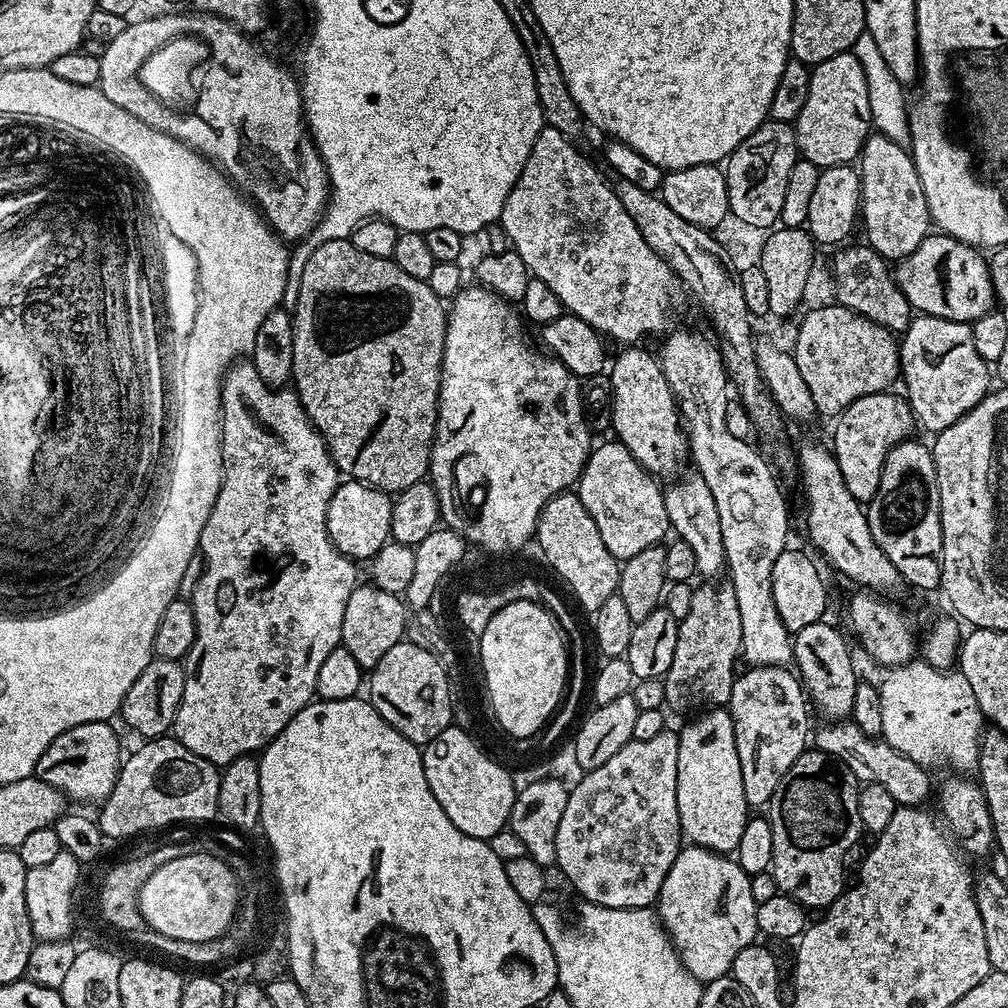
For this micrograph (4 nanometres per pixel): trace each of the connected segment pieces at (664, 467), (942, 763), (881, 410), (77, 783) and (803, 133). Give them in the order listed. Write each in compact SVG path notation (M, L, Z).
M626 346L613 362L610 364L610 372L612 368L612 428L616 431L615 439L626 446L626 450L630 450L630 454L634 454L634 458L642 467L644 467L649 474L659 478L661 481L668 482L677 475L676 471L679 470L680 464L688 464L690 460L690 453L688 451L688 434L680 419L680 410L676 406L676 399L670 390L670 386L664 377L664 371L660 368L660 361L655 355L640 349L640 346Z
M914 658L909 664L899 664L897 668L889 668L883 673L884 681L879 681L880 697L882 698L882 730L880 736L894 750L898 750L898 754L902 754L906 758L910 758L915 764L920 764L925 770L931 769L931 764L936 768L953 768L956 774L972 774L976 772L978 766L978 754L980 753L980 733L985 718L980 713L978 706L978 698L974 698L974 689L970 687L970 682L966 682L966 678L959 670L945 670L935 668L926 663L923 658Z
M888 390L866 394L852 402L834 420L836 429L832 432L830 451L836 457L838 470L842 470L842 482L846 482L846 490L850 490L850 494L854 494L854 498L861 502L874 498L882 478L882 466L893 446L913 435L912 407L903 395L892 394Z
M107 720L82 722L82 726L74 726L66 730L66 734L58 734L58 738L50 742L46 754L42 754L35 775L42 782L54 786L69 801L81 800L84 804L99 805L110 790L114 790L122 763L120 740L112 726Z
M853 51L843 52L815 65L811 73L810 94L806 94L806 103L794 122L796 151L803 159L817 164L821 170L839 164L852 164L873 131L862 63Z

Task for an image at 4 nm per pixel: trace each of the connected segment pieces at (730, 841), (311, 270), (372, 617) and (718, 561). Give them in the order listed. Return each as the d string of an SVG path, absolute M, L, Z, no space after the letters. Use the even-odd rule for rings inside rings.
M713 708L689 720L692 721L678 732L680 830L689 845L708 848L717 854L732 854L750 818L746 794L742 790L742 766L734 742L734 722L724 708Z
M351 239L326 242L314 250L304 261L304 269L298 273L299 295L297 308L290 313L294 326L294 366L292 367L291 383L294 385L296 397L306 410L308 421L316 427L328 453L337 469L345 477L360 480L389 494L399 494L414 482L425 479L429 475L432 463L432 439L436 437L436 419L440 409L440 367L444 353L446 338L446 304L430 290L428 281L410 278L392 261L391 258L374 258L374 254L365 254L352 244Z
M371 582L361 583L350 594L350 602L346 602L346 614L342 614L341 645L350 650L354 662L358 662L360 668L374 669L394 645L405 639L409 619L409 609L400 596L377 588Z
M695 470L689 472L685 480L677 479L663 489L668 523L679 540L686 542L686 546L694 550L697 573L701 577L704 575L704 578L716 578L719 577L716 575L719 572L721 575L726 568L722 546L722 526L718 522L718 506L714 503L714 494L710 494L710 486L706 486L706 478L702 478Z

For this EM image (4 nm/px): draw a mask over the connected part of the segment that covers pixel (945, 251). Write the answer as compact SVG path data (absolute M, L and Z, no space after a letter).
M929 234L914 254L895 265L894 277L910 308L925 316L971 324L998 304L988 262L981 249L958 242L953 236Z

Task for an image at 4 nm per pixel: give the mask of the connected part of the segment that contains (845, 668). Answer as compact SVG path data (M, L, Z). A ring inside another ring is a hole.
M819 620L810 626L802 626L802 630L795 633L792 655L795 671L811 703L815 707L817 704L828 715L829 721L840 722L852 715L858 677L856 677L856 668L852 665L852 652L848 649L843 634L834 625L828 623Z

